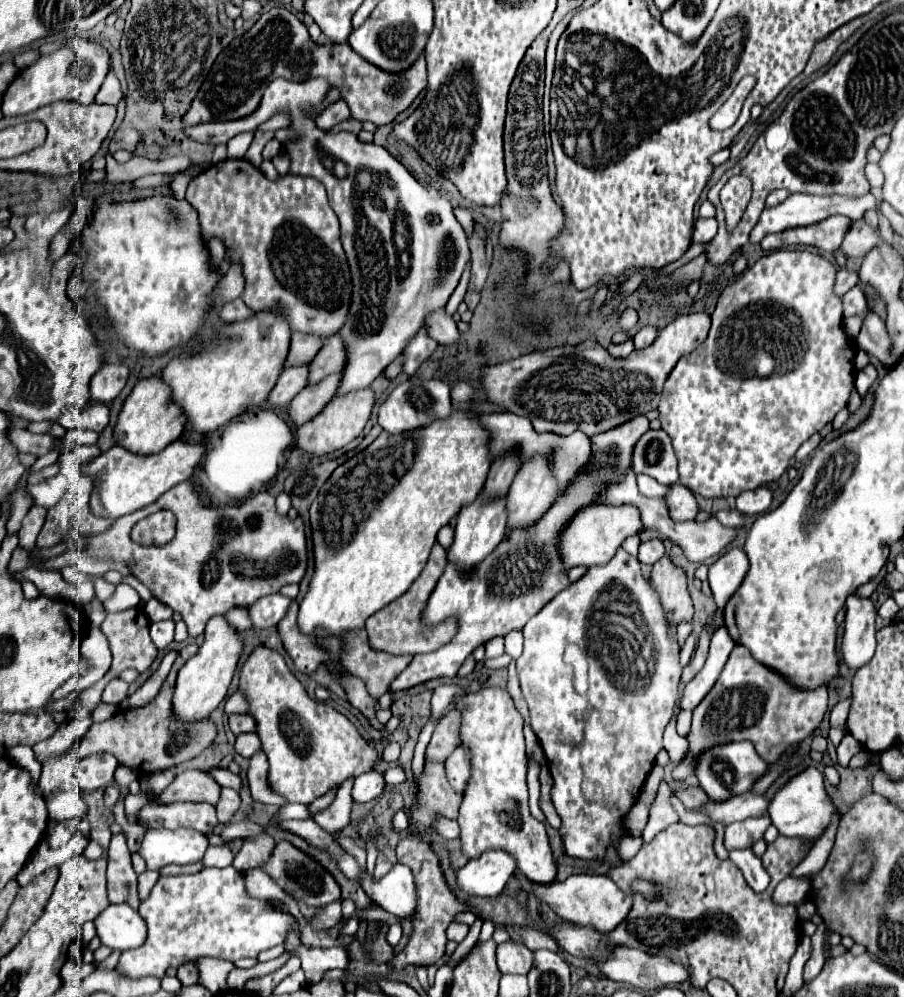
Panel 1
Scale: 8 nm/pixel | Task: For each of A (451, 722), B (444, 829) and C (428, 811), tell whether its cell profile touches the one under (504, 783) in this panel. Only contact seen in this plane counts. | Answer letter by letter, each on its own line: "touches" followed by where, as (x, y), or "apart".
A: touches (459, 723)
B: touches (459, 828)
C: touches (460, 806)

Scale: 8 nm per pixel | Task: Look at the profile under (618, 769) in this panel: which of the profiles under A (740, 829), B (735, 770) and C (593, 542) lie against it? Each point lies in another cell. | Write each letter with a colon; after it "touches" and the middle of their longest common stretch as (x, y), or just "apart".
A: apart
B: apart
C: touches (607, 561)

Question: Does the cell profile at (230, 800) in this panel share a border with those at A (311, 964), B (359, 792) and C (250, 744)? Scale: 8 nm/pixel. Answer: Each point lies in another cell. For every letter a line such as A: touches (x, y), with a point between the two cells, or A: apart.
A: apart
B: apart
C: apart

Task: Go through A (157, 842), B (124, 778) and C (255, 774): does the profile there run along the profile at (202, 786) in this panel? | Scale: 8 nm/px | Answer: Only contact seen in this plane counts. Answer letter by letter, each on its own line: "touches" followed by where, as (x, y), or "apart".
A: apart
B: apart
C: apart

